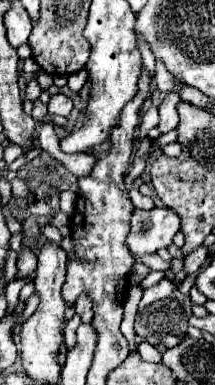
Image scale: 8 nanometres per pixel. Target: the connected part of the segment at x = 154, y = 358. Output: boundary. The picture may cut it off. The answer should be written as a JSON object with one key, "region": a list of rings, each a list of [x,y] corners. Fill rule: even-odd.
{"region":[[[140,342],[138,344],[138,354],[146,360],[146,362],[160,362],[162,354],[150,344],[150,342]]]}

